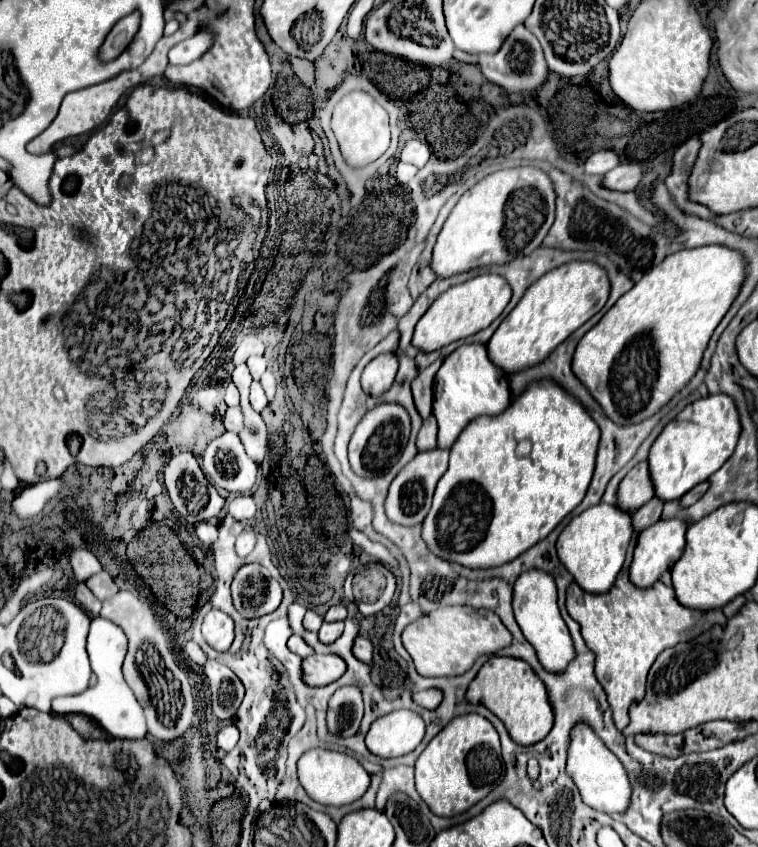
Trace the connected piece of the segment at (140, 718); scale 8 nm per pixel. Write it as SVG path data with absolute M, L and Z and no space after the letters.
M92 618L90 634L88 634L88 658L92 672L98 676L98 694L100 696L82 696L82 702L72 702L72 696L66 698L54 698L52 710L56 714L82 714L92 720L96 720L112 738L144 738L146 736L146 720L142 706L134 698L128 684L122 680L122 660L126 656L126 636L124 632L106 618Z

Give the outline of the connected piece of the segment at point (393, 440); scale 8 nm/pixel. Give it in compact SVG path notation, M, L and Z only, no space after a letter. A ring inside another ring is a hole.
M378 404L366 416L360 420L356 426L352 440L348 444L348 460L350 468L362 476L362 478L374 478L390 470L396 462L398 456L402 454L402 448L408 442L410 434L410 416L400 404Z

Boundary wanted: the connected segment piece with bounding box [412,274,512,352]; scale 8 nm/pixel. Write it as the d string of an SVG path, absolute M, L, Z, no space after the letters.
M482 274L464 284L452 286L442 296L438 296L438 300L420 318L412 336L412 346L416 346L420 352L434 352L488 328L504 312L510 296L512 290L508 282L498 274Z

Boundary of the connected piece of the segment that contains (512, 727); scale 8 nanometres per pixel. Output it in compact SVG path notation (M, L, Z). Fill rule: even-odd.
M492 656L476 674L466 690L466 700L470 704L482 704L490 712L494 712L506 726L510 738L522 746L530 746L542 740L554 722L554 712L550 702L546 700L544 684L534 676L532 668L518 658L508 656Z

